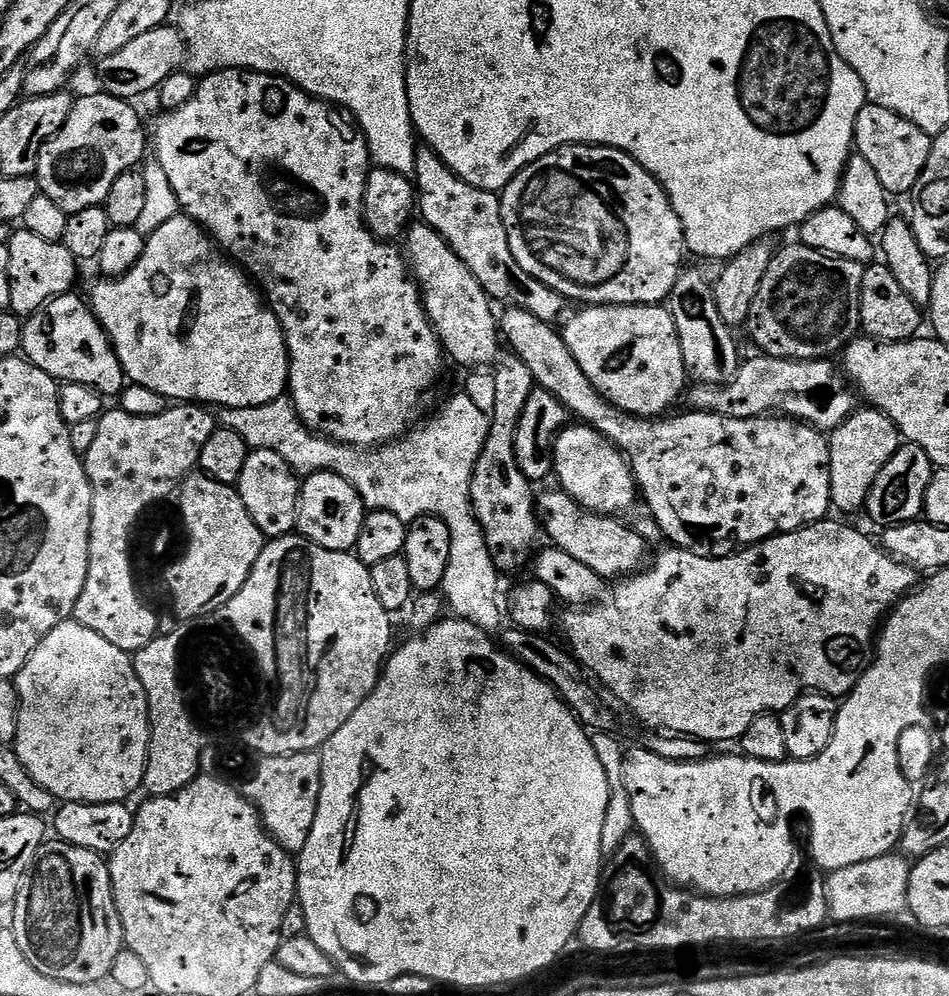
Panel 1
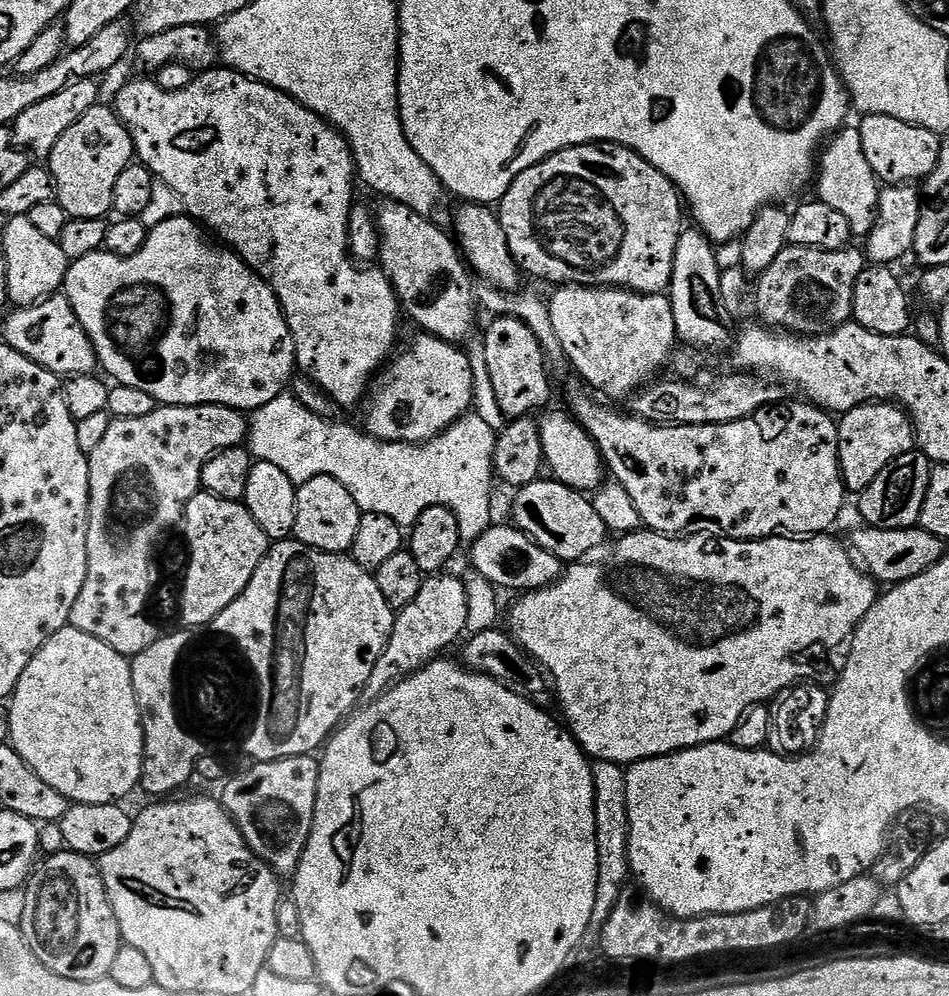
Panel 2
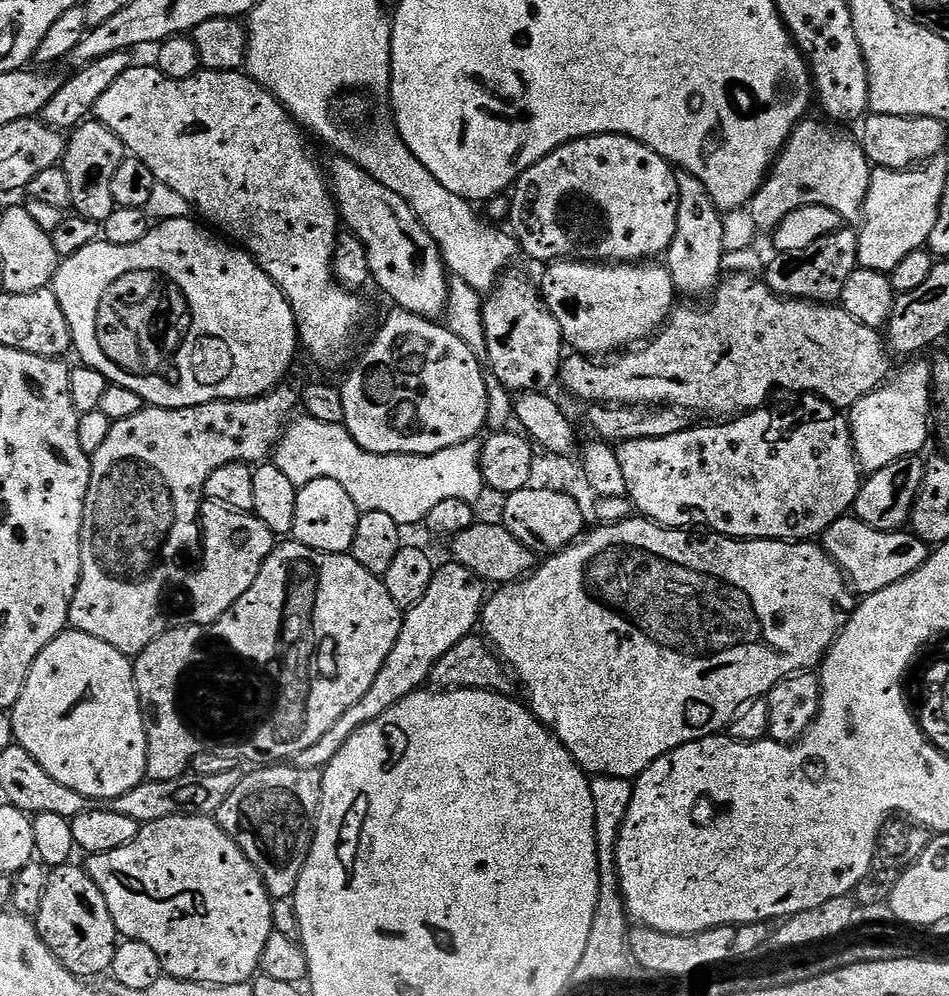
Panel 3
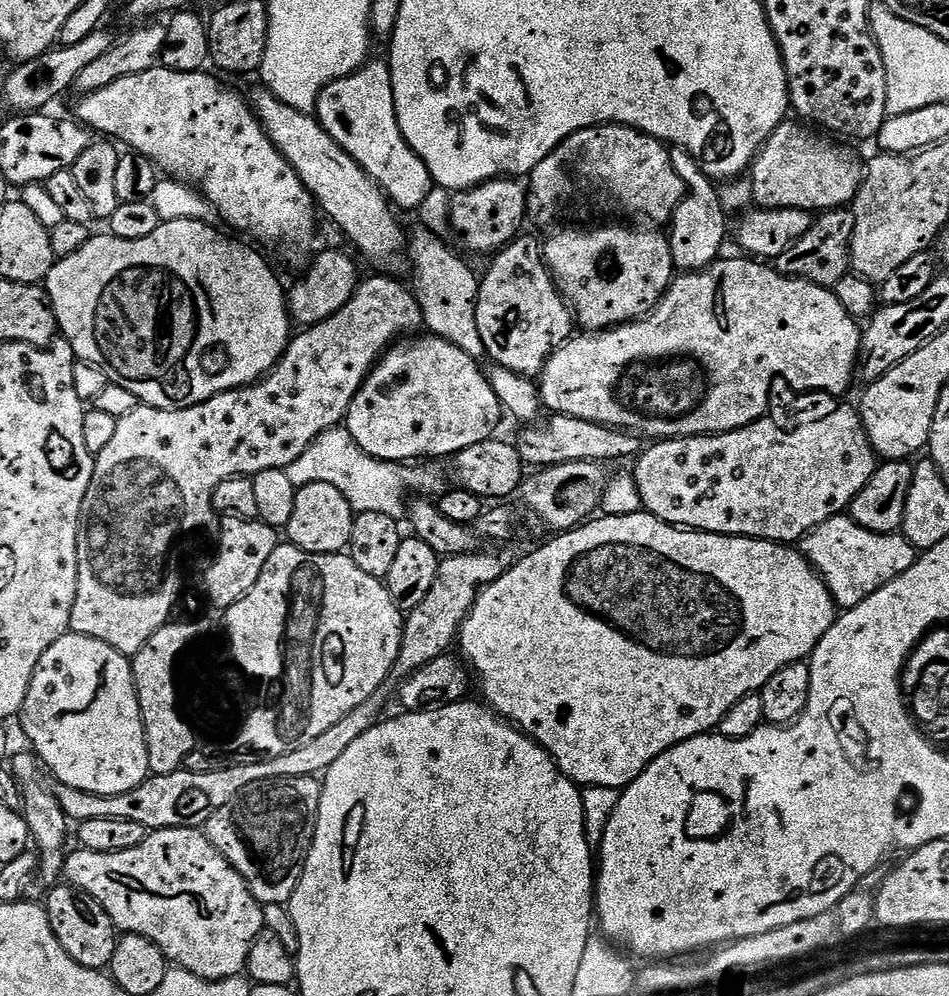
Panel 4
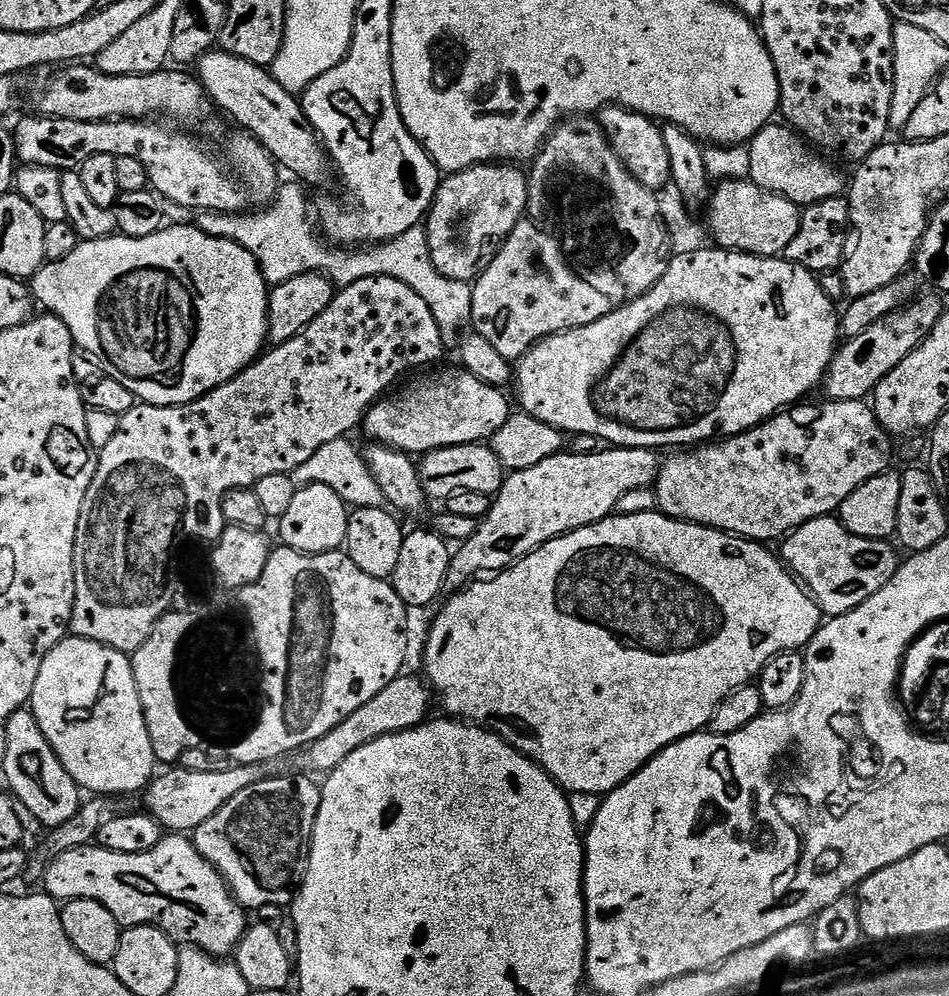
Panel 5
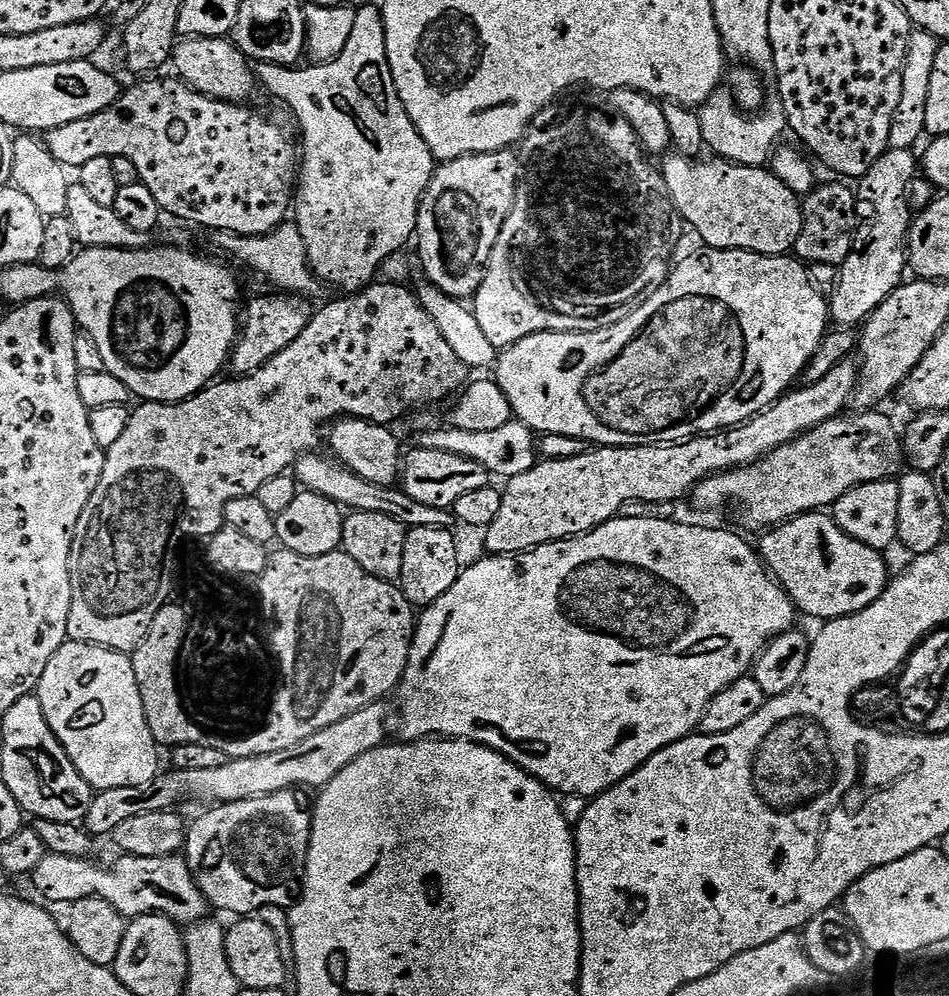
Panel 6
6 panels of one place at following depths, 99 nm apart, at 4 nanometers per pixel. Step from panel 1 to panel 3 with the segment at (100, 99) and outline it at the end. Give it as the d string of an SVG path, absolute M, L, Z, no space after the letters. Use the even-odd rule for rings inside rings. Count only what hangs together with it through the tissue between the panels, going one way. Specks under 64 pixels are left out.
M95 118L79 125L67 137L62 167L70 182L72 208L79 215L101 222L110 218L112 209L116 207L110 194L110 182L114 182L114 173L124 161L125 155L126 149L122 141Z

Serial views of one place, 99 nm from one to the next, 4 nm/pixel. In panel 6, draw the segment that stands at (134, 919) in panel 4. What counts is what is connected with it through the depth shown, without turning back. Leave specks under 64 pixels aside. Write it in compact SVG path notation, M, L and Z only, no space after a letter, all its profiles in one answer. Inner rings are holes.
M49 852L33 870L30 883L36 887L38 895L45 896L49 900L49 902L47 901L49 905L64 904L63 906L70 906L82 898L97 896L110 902L110 906L114 906L114 910L121 912L125 918L166 916L178 926L198 924L209 915L208 900L202 894L200 887L196 885L192 871L188 869L188 861L183 855L177 854L166 858L138 858L137 856L121 855L119 859L120 861L113 868L103 868L102 865L95 864L92 858L66 858L62 854Z

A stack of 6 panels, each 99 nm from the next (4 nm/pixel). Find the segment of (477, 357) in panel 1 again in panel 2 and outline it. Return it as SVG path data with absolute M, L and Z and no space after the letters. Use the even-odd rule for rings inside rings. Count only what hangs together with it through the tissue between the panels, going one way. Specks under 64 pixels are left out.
M384 202L378 208L378 223L380 226L380 259L379 267L388 275L392 289L400 300L401 309L417 325L417 329L429 332L431 336L442 338L446 342L459 345L473 335L472 327L476 324L476 288L473 273L470 271L457 241L448 236L435 224L435 219L410 210L410 206L395 202Z

